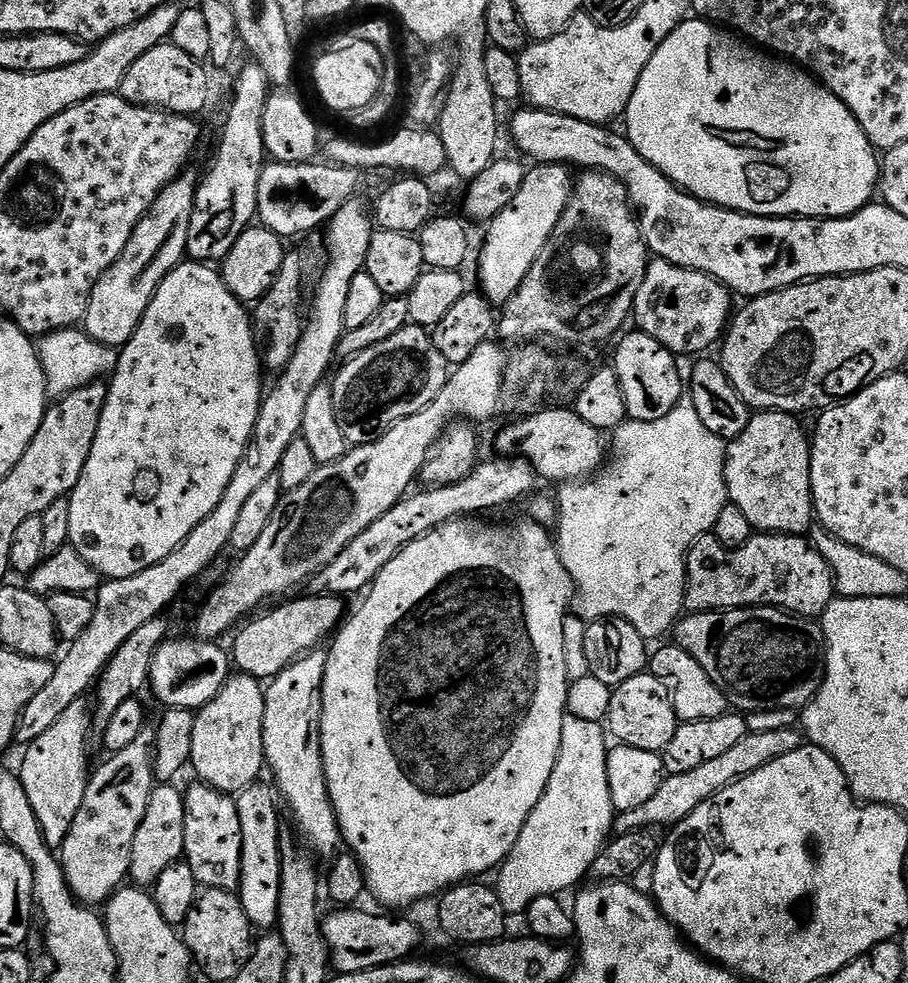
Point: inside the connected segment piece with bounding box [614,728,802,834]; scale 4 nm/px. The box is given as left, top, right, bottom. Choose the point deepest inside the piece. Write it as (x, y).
(680, 794)

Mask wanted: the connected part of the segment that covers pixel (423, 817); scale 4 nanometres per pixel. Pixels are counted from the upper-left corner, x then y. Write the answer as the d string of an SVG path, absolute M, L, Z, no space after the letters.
M461 518L451 520L441 528L436 528L430 534L410 542L410 546L403 548L398 555L384 567L382 574L378 574L371 588L367 589L363 597L364 605L356 613L349 615L341 623L334 639L331 641L332 649L327 649L326 674L322 686L322 726L320 727L320 741L322 742L322 762L324 763L324 777L328 783L328 793L332 799L332 805L336 811L336 817L340 823L340 835L347 851L358 858L358 862L364 871L364 883L370 896L381 900L385 909L408 908L415 900L424 900L427 896L439 897L449 888L480 878L483 872L491 873L499 869L500 865L508 859L510 850L518 842L522 834L522 826L526 826L526 818L530 818L530 810L538 806L538 798L546 790L546 782L550 782L550 774L554 770L554 762L558 758L558 746L562 742L562 722L568 711L567 698L570 681L566 672L566 656L563 654L563 622L570 612L570 601L574 596L574 585L566 566L562 566L560 552L556 549L556 542L547 527L535 522L528 524L483 524L480 518Z

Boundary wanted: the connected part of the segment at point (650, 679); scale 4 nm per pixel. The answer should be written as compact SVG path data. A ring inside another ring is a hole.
M645 670L639 676L626 678L626 682L615 685L611 689L609 712L606 719L606 728L613 741L634 746L634 750L650 750L651 752L663 753L666 746L670 746L670 741L674 738L674 730L682 723L676 717L674 702L670 702L670 694L658 678L654 678L651 671Z

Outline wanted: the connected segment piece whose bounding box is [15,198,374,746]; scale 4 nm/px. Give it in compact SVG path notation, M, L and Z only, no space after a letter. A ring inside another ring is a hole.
M352 199L334 218L328 221L328 265L316 284L316 301L310 304L310 322L305 323L304 333L296 347L296 353L288 367L279 375L276 389L265 395L258 414L258 422L252 431L252 443L246 456L246 466L234 470L234 478L230 478L230 486L226 486L226 494L222 494L222 502L194 526L194 530L186 537L186 542L174 550L162 562L142 570L142 574L130 574L130 578L117 580L105 579L94 593L96 609L90 626L78 634L78 638L67 645L68 656L61 655L54 678L30 698L30 706L20 715L16 727L15 743L27 746L34 742L44 731L50 730L54 722L58 722L65 710L74 702L85 699L93 691L99 681L104 667L118 654L121 646L127 642L146 622L155 616L165 615L168 607L180 596L180 591L187 584L192 584L224 551L229 551L234 529L246 501L259 490L266 478L275 476L282 462L282 454L286 454L290 442L300 436L302 417L306 415L306 401L320 384L325 383L328 367L332 360L337 359L336 347L346 331L346 294L350 290L350 282L354 282L354 274L364 271L366 250L370 250L370 238L374 231L374 220L371 215L364 216L360 209L359 199Z

